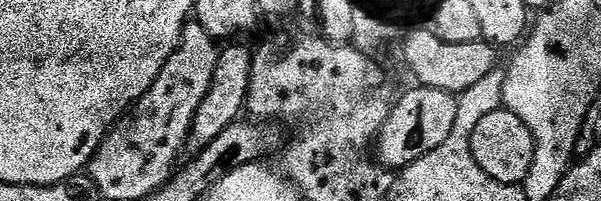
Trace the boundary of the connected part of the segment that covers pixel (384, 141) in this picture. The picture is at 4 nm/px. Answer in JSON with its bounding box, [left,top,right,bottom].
[374,88,458,171]

